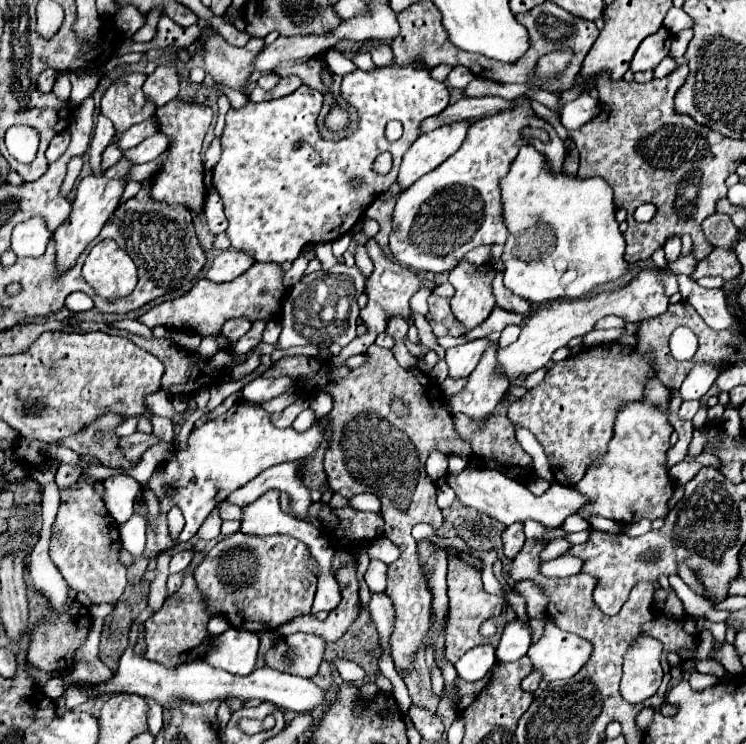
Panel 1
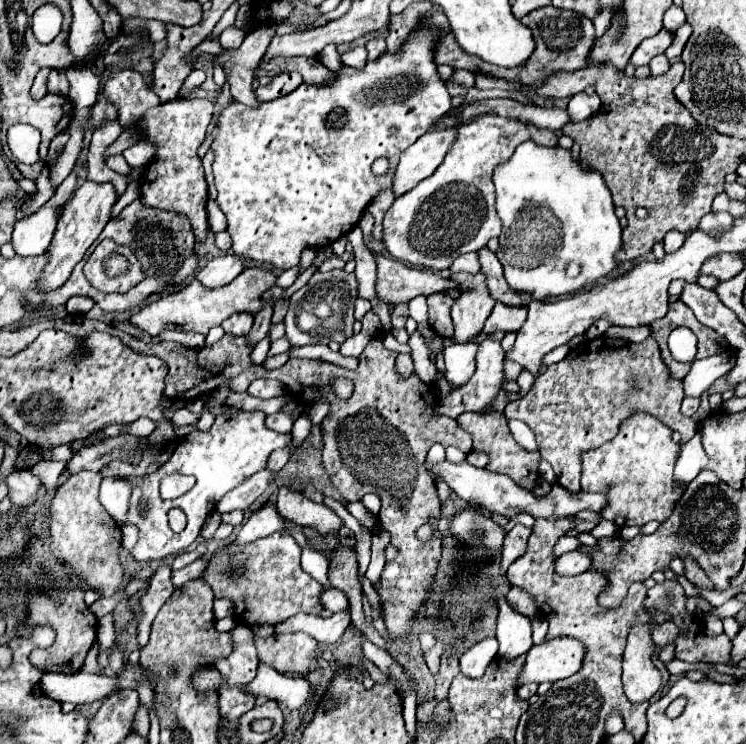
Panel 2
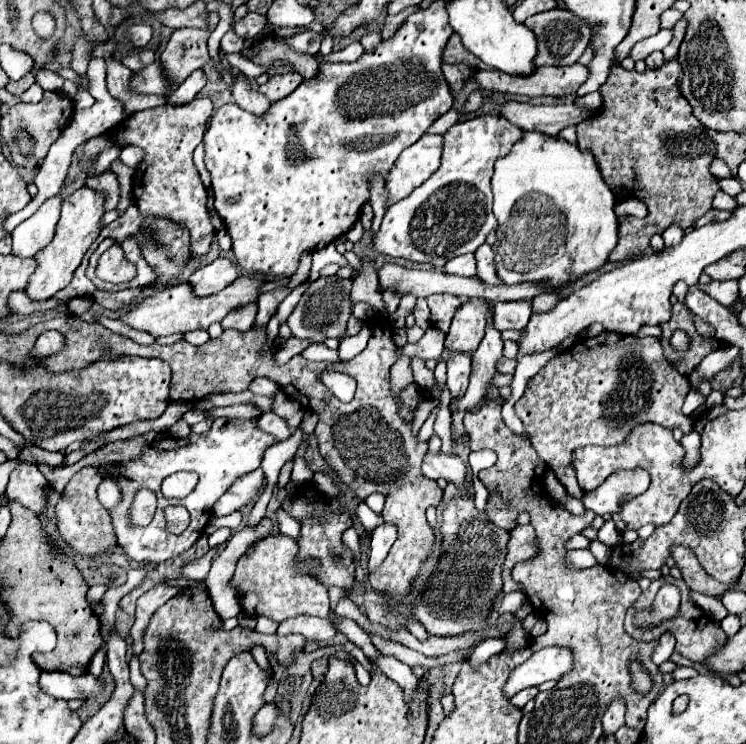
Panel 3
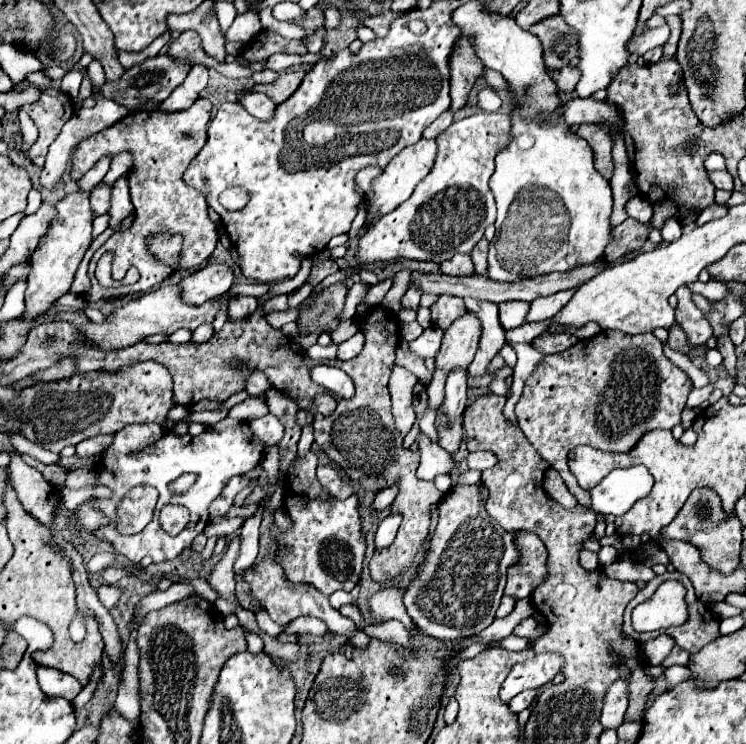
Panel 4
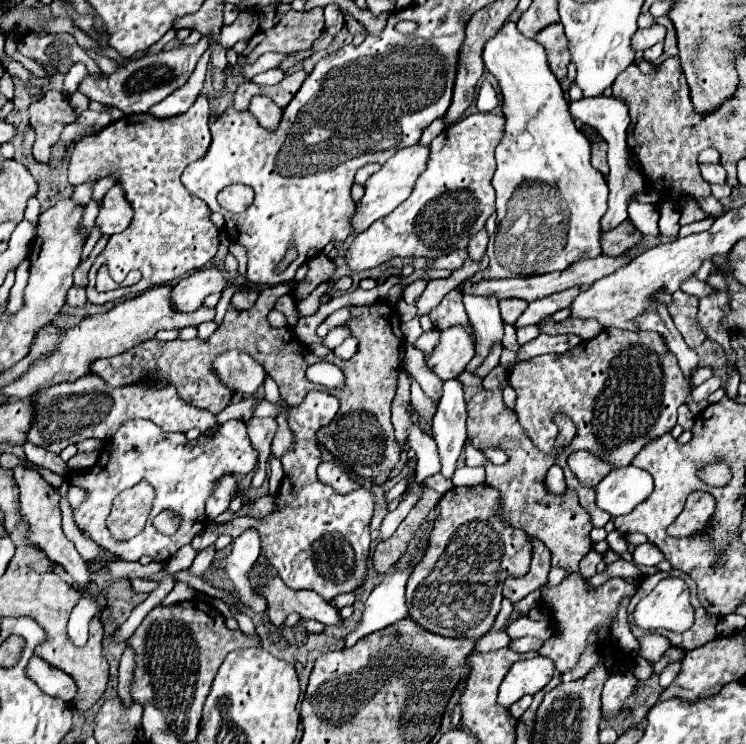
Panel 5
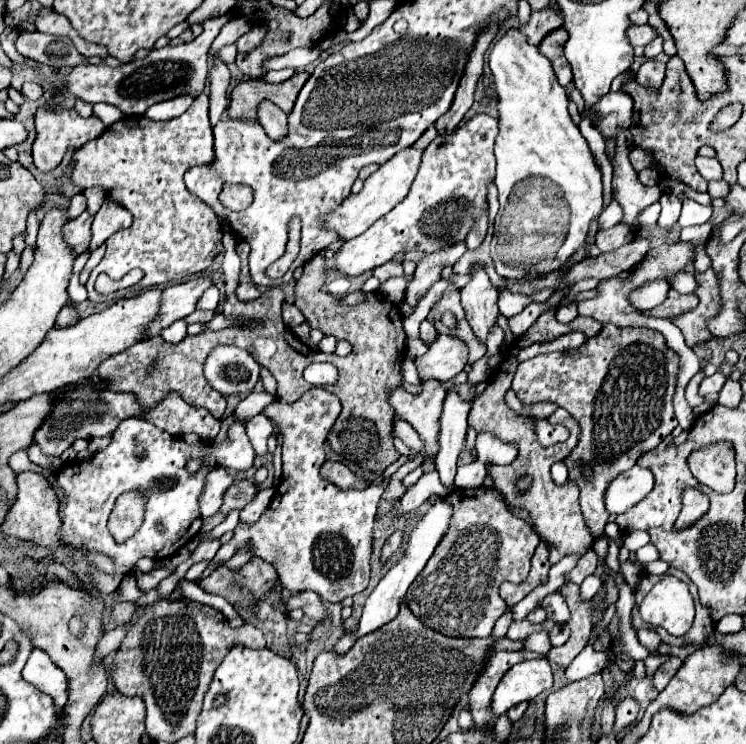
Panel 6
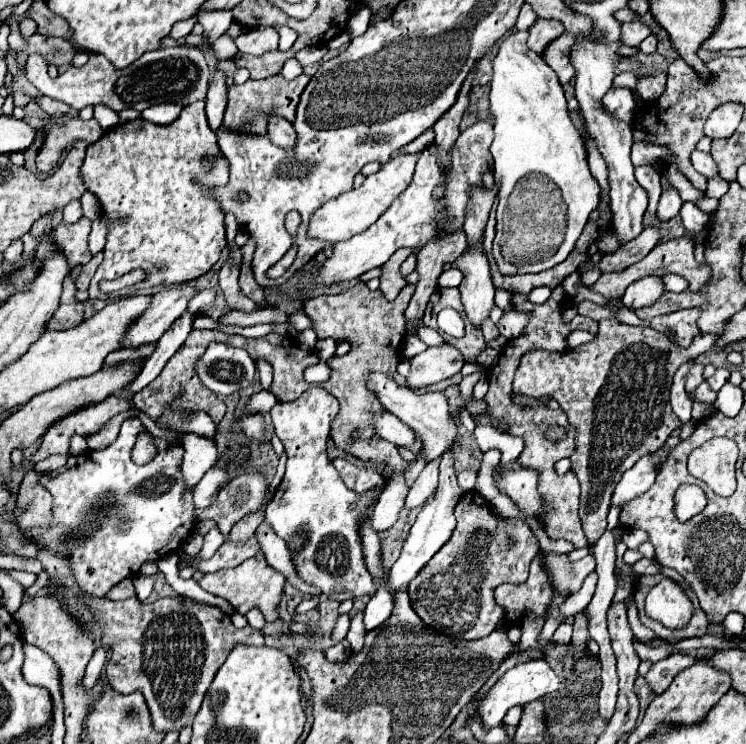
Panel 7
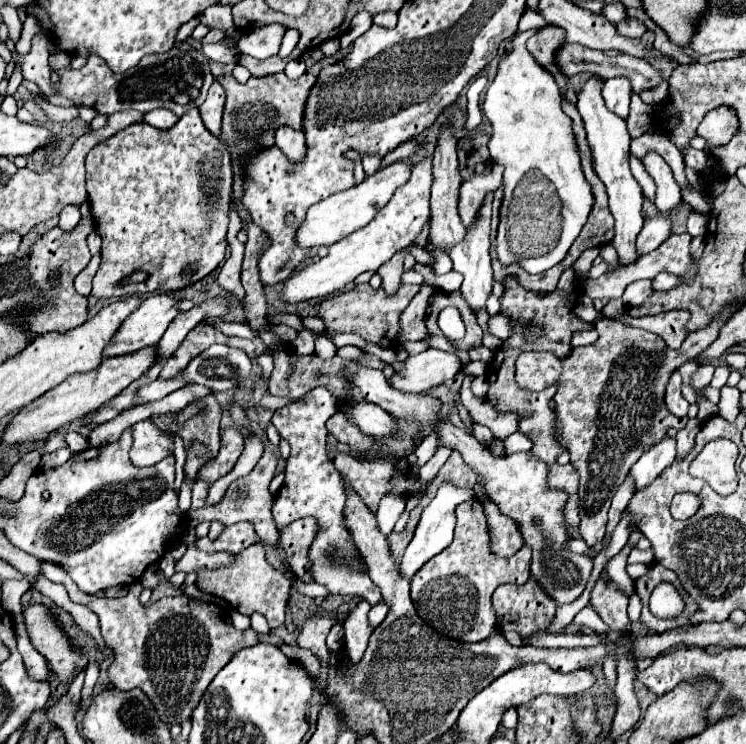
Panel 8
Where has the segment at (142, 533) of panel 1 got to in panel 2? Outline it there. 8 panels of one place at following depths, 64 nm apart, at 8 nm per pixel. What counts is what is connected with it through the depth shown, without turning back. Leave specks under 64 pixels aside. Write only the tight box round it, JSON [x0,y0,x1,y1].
[122,524,139,551]

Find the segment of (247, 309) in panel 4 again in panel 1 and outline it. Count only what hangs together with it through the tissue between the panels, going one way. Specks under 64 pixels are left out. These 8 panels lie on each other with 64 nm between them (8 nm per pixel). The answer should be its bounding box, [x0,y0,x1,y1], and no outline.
[222,318,252,342]

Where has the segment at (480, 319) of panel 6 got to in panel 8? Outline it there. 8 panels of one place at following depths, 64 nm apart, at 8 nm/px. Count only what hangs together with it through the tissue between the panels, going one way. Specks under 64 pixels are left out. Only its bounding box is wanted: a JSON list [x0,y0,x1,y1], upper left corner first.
[450,194,492,312]

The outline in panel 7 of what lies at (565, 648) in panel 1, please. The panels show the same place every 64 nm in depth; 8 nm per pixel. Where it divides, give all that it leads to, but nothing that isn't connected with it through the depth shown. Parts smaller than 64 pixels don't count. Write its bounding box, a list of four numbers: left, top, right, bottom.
[472,658,564,728]

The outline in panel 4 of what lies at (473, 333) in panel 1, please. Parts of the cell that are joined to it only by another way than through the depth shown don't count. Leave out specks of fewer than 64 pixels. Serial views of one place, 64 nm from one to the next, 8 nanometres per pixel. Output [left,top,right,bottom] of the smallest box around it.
[498,302,530,330]

